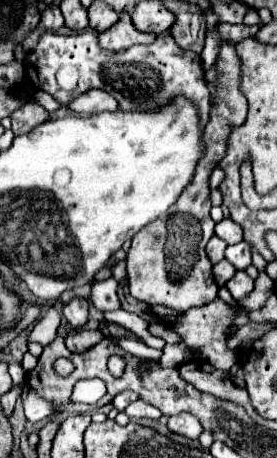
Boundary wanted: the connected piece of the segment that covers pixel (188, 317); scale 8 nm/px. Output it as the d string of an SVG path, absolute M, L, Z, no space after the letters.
M217 298L217 300L213 300L213 302L209 302L209 304L201 306L201 308L191 308L189 312L185 312L185 314L177 320L177 324L175 324L173 328L181 334L181 338L183 338L183 342L185 342L187 346L199 346L203 358L205 358L211 366L229 372L229 370L231 370L231 348L227 346L225 330L233 324L233 320L235 320L237 314L239 314L239 312L237 312L235 308L227 306L221 298Z

